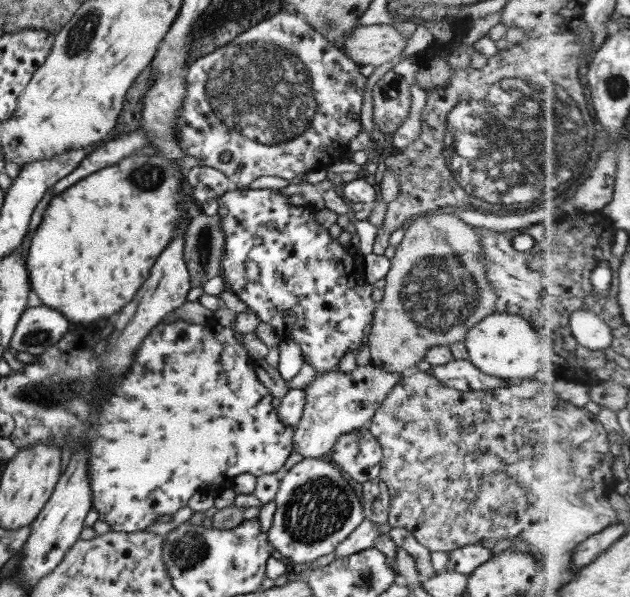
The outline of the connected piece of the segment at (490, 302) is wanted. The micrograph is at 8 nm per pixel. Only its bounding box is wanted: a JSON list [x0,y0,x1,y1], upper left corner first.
[367,214,496,373]

